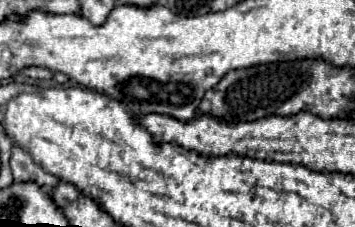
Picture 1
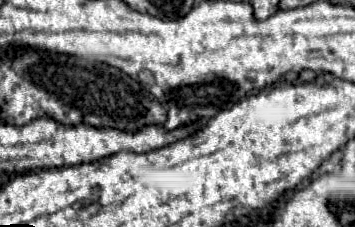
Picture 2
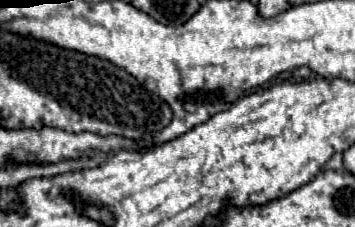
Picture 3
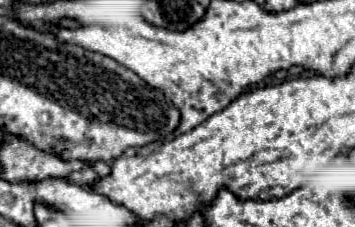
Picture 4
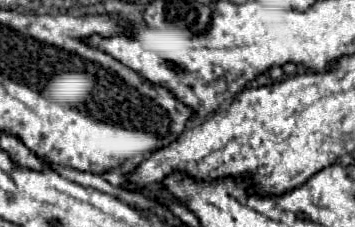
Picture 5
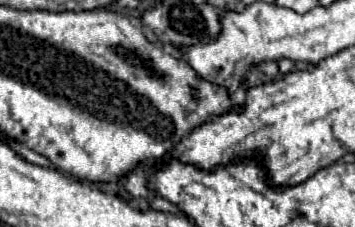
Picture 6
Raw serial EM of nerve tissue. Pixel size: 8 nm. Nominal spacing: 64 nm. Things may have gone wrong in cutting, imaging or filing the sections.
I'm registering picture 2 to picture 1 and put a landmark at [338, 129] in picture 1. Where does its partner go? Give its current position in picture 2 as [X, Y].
[16, 129]

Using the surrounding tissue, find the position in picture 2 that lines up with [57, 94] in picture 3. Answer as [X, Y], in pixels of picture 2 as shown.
[57, 94]

